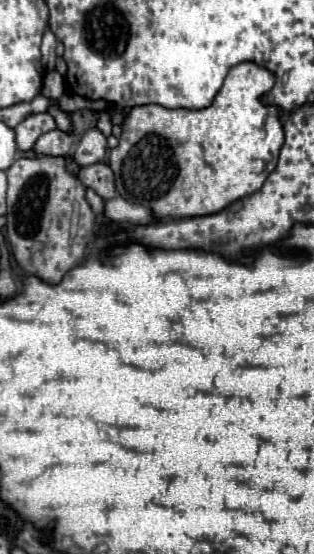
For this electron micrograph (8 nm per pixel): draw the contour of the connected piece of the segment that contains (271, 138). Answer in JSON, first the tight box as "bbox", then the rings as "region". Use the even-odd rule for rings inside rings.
{"bbox":[109,62,285,220],"region":[[[243,62],[229,70],[223,88],[209,108],[167,110],[155,104],[131,108],[123,124],[119,146],[109,154],[117,194],[131,204],[149,208],[155,220],[181,220],[217,214],[231,202],[257,192],[267,176],[275,170],[279,150],[285,140],[279,110],[261,102],[261,94],[271,90],[273,82],[275,78],[269,70],[253,62]]]}

